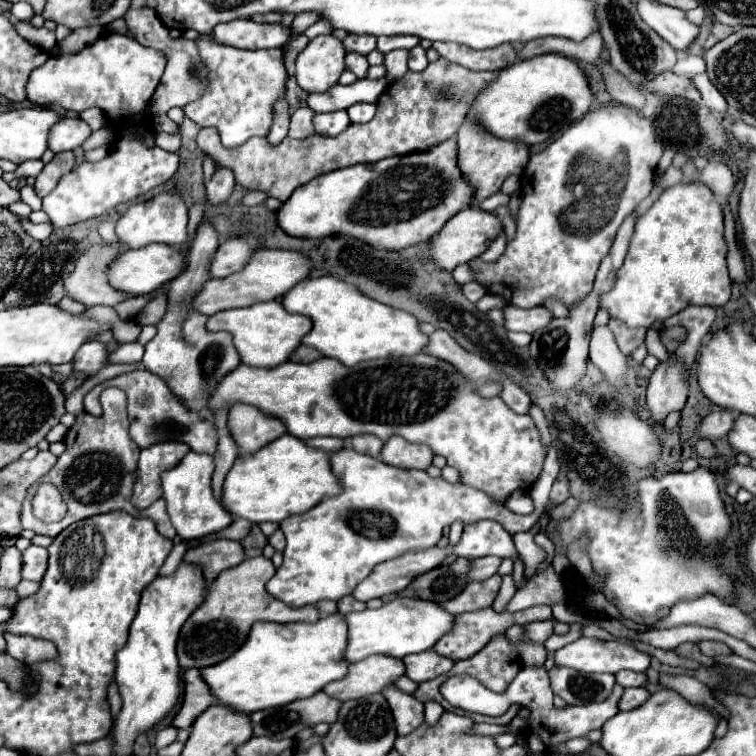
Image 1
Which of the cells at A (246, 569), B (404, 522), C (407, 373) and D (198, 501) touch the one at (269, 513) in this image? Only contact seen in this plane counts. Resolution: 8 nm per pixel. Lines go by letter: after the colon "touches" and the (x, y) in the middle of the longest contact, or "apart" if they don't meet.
A: apart
B: touches (324, 496)
C: touches (295, 436)
D: touches (225, 509)

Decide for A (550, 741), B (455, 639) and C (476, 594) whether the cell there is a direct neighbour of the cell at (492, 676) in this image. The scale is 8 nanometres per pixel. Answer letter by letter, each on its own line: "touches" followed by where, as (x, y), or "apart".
A: touches (514, 677)
B: touches (481, 649)
C: apart

